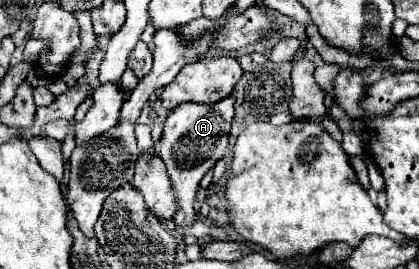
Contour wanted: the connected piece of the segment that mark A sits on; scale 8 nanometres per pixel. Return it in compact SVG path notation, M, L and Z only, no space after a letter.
M229 96L221 102L215 102L213 106L193 106L193 104L177 106L177 110L171 110L165 120L159 156L165 162L173 192L177 196L177 212L173 216L177 224L191 226L195 220L193 202L195 202L195 192L199 188L199 182L207 174L207 170L211 170L215 162L223 158L229 144L233 102L235 100Z

